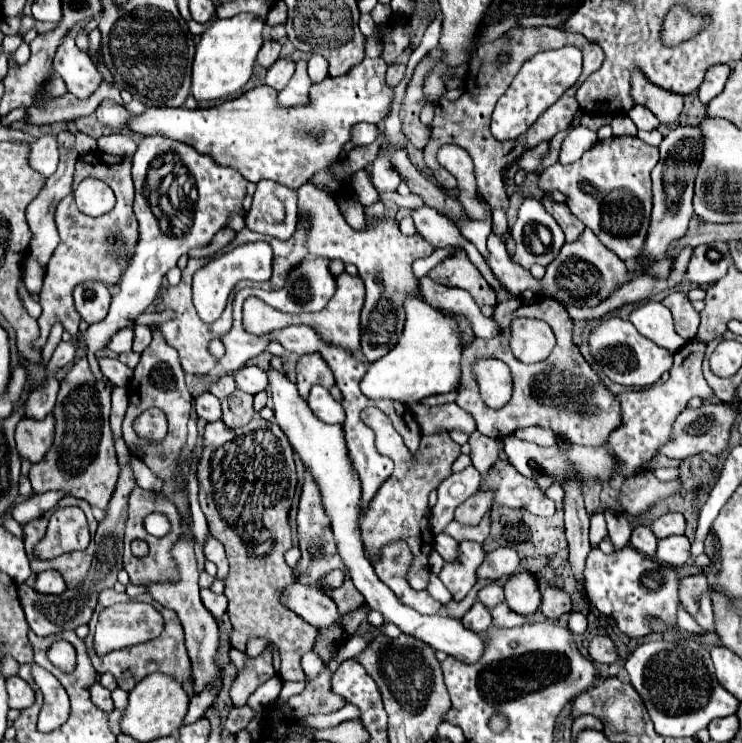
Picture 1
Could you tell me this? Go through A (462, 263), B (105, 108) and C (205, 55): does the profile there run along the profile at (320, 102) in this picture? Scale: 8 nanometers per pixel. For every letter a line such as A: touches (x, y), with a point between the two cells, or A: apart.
A: apart
B: touches (127, 120)
C: touches (233, 95)

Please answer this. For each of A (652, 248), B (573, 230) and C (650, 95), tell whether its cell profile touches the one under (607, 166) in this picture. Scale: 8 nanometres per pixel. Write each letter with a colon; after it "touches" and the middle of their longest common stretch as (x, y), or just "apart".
A: touches (652, 202)
B: touches (574, 214)
C: apart

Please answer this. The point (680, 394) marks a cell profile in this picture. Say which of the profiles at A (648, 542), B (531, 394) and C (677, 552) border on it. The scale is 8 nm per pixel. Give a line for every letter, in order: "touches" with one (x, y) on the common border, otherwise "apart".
A: apart
B: touches (620, 420)
C: apart

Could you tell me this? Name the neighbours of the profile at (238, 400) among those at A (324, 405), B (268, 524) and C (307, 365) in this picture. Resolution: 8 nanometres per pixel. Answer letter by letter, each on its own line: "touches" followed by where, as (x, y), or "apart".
A: apart
B: touches (237, 427)
C: apart

